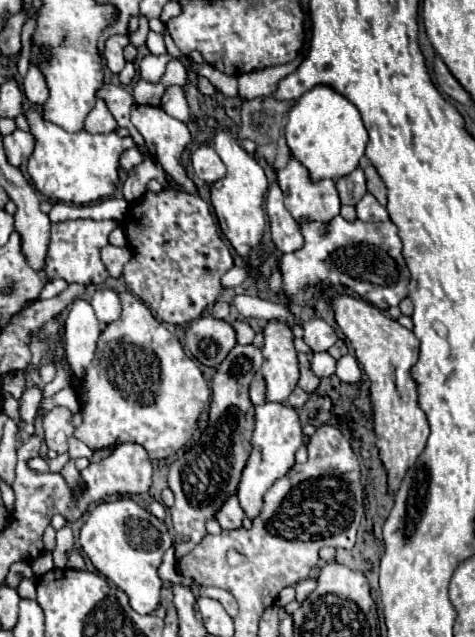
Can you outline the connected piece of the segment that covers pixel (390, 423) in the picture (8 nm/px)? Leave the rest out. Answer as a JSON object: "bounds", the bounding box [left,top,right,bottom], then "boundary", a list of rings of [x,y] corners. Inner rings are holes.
{"bounds":[332,294,430,492],"boundary":[[[336,294],[332,296],[332,310],[340,330],[354,346],[356,358],[370,380],[376,446],[380,450],[382,464],[388,472],[388,490],[396,492],[402,484],[402,478],[406,476],[406,470],[410,470],[416,458],[422,454],[430,434],[426,416],[416,404],[416,382],[410,376],[410,368],[418,360],[420,342],[414,332],[406,330],[396,320],[388,318],[382,310],[360,298]]]}

